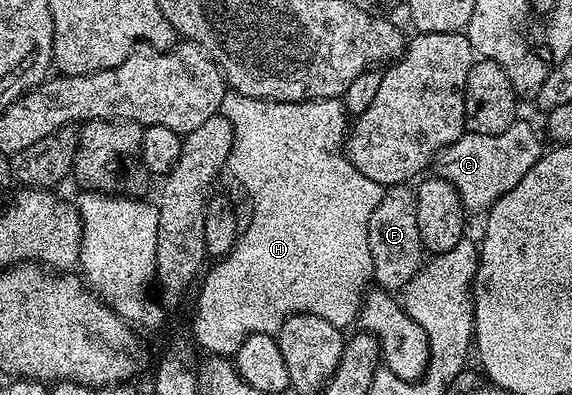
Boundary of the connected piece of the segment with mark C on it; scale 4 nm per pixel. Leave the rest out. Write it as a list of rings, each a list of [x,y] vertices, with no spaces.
[[[519,119],[499,135],[475,135],[466,131],[459,139],[455,139],[455,143],[451,143],[442,153],[437,154],[435,173],[436,176],[447,179],[447,183],[451,183],[455,191],[459,191],[461,202],[470,214],[484,214],[500,197],[507,195],[507,191],[511,191],[511,187],[515,187],[515,183],[519,183],[519,179],[523,179],[523,175],[527,175],[527,171],[531,171],[535,163],[539,163],[541,154],[546,152],[546,149],[547,141],[542,130],[540,133],[531,122]]]

